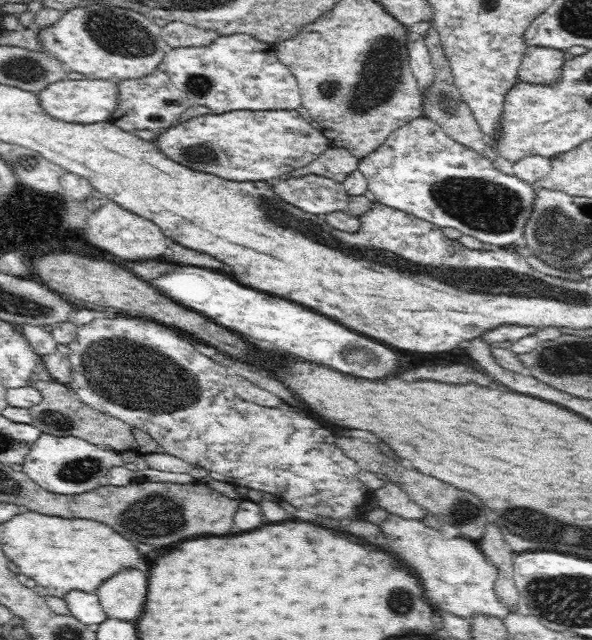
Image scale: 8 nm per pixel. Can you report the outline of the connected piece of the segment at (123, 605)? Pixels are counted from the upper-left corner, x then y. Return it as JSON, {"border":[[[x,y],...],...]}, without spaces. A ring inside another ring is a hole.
{"border":[[[122,570],[98,588],[98,600],[108,618],[136,620],[144,612],[148,576],[140,570]]]}

